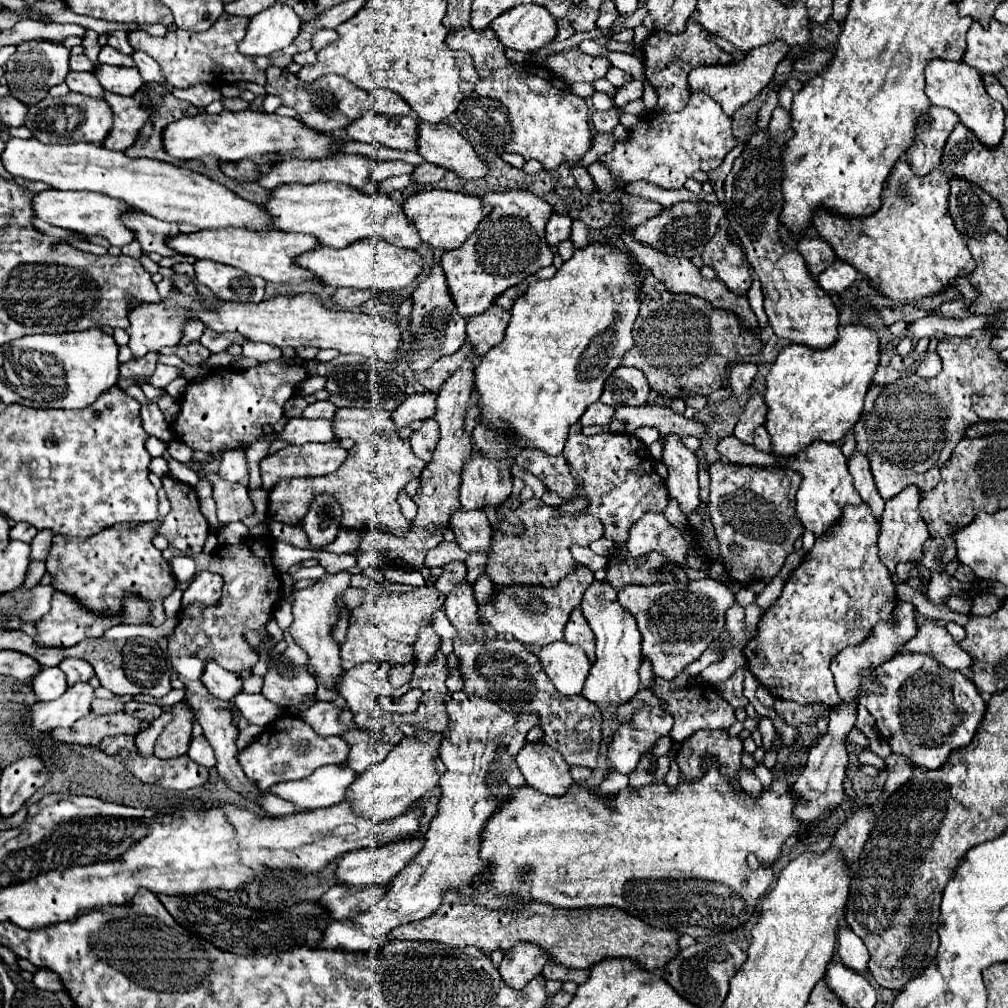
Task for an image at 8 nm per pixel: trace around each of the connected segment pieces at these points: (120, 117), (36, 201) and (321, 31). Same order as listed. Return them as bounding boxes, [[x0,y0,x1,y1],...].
[[103,82,169,152],[33,190,135,246],[311,28,339,50]]

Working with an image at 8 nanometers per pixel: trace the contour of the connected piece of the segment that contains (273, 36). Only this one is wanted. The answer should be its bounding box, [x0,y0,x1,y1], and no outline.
[239,4,301,56]

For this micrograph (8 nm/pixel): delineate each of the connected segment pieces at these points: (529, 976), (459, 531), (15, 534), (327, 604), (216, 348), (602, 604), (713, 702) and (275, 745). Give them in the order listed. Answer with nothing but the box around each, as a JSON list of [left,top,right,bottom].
[[499,944,547,990],[449,510,493,552],[11,522,37,544],[289,572,351,692],[199,328,247,352],[581,580,641,710],[651,678,735,742],[239,716,349,792]]

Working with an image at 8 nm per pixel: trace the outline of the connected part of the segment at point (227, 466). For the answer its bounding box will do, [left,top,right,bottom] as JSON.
[217,450,249,482]

